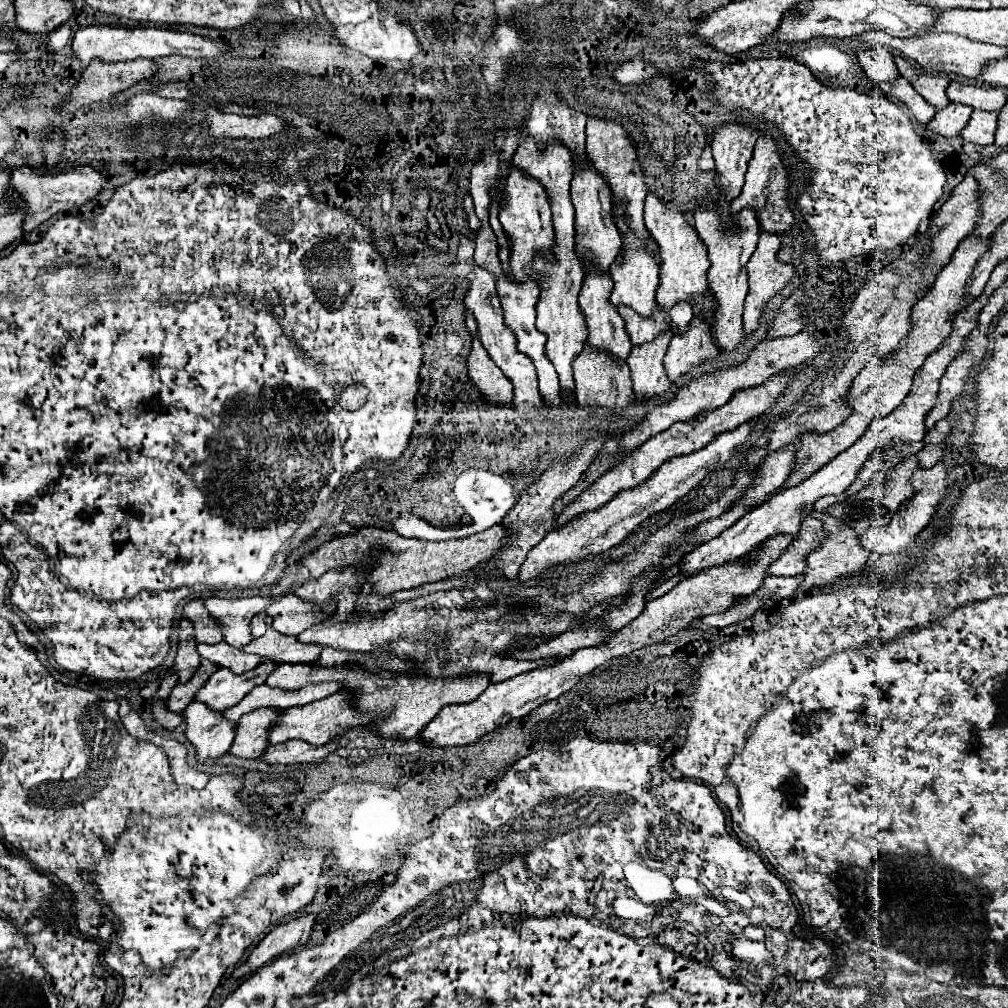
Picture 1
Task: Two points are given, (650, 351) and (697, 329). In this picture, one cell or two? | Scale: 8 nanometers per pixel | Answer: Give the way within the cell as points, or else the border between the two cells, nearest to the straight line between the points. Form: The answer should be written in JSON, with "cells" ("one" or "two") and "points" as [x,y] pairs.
{"cells":"two","points":[[671,383],[669,381],[666,369],[664,368],[663,359],[666,355],[666,352],[668,351],[670,342],[672,341],[672,338],[675,335]]}

